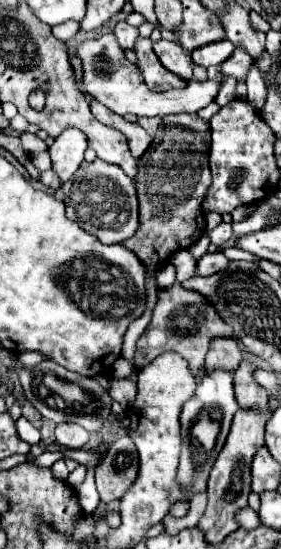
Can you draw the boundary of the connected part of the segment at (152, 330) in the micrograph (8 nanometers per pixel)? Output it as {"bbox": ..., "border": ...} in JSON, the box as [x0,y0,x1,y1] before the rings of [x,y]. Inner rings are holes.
{"bbox":[135,281,233,379],"border":[[[175,281],[171,287],[159,289],[159,301],[153,309],[153,319],[151,319],[145,335],[141,335],[141,339],[137,341],[135,367],[143,369],[157,355],[161,355],[165,351],[175,351],[187,359],[193,375],[199,379],[205,373],[205,355],[207,355],[209,343],[211,343],[211,339],[215,339],[215,335],[233,335],[231,325],[227,325],[219,317],[215,307],[201,293],[185,289],[181,283]],[[153,337],[159,343],[153,343]]]}

